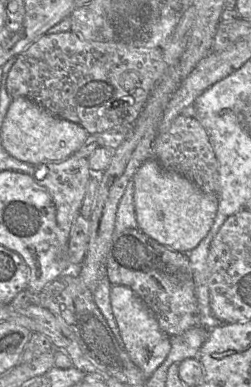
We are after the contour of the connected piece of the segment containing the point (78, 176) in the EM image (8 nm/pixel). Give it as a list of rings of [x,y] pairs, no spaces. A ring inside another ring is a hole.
[[[75,154],[62,161],[44,161],[33,168],[32,178],[51,196],[56,210],[56,221],[59,228],[69,234],[75,218],[79,215],[91,169],[87,158]]]

